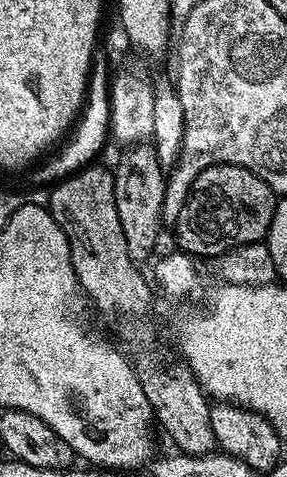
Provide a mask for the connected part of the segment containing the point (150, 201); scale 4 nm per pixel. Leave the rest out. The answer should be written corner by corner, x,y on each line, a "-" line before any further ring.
134,146
127,152
130,153
119,162
118,168
113,169
116,214
120,214
120,230
124,234
124,242
128,242
131,260
141,262
153,254
158,235
164,227
162,207
166,197
166,180
153,147

